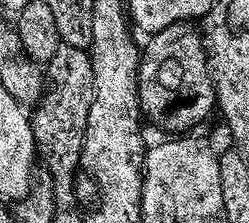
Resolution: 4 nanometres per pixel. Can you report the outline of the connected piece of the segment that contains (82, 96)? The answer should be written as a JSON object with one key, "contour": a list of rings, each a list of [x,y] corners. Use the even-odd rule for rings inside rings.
{"contour":[[[61,43],[45,66],[46,90],[31,115],[33,139],[38,156],[44,157],[44,168],[49,170],[55,190],[63,193],[70,178],[61,177],[61,166],[69,163],[69,147],[79,149],[86,133],[88,112],[94,98],[94,71],[86,50]]]}

